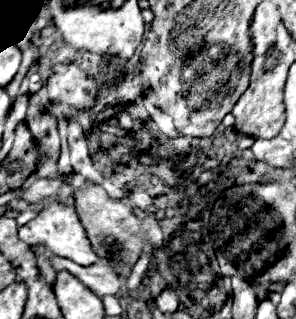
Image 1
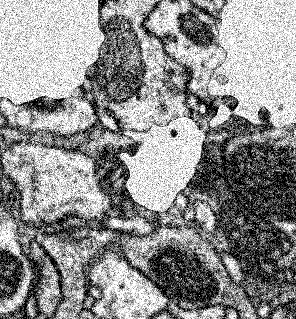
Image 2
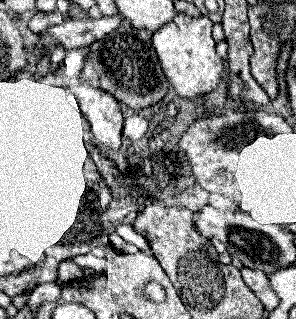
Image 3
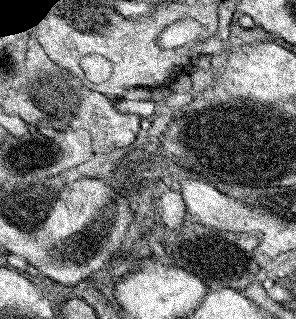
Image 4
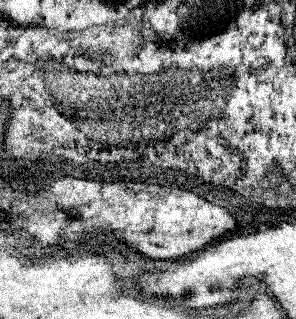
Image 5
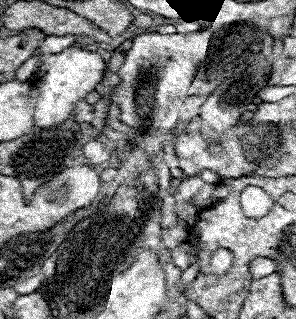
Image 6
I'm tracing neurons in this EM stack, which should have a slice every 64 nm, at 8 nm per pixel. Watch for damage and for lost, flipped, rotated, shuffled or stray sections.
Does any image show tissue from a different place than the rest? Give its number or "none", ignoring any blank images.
5

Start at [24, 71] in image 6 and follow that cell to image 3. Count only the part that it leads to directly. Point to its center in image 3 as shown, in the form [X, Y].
[191, 9]

